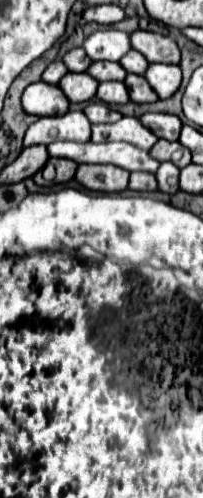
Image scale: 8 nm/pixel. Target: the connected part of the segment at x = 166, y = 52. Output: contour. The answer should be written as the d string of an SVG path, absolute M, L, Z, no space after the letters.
M137 30L137 32L131 34L131 44L151 64L155 64L155 62L161 62L161 64L179 64L179 60L181 60L179 46L175 44L175 40L171 36Z

